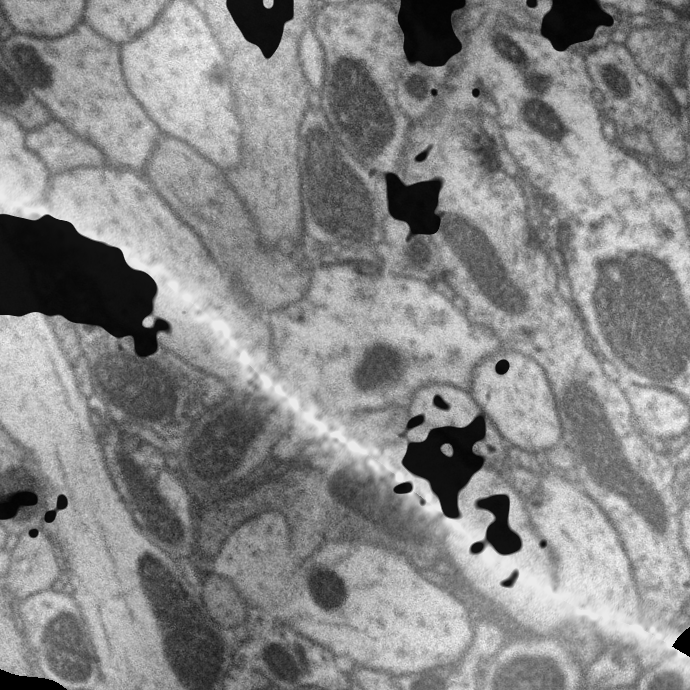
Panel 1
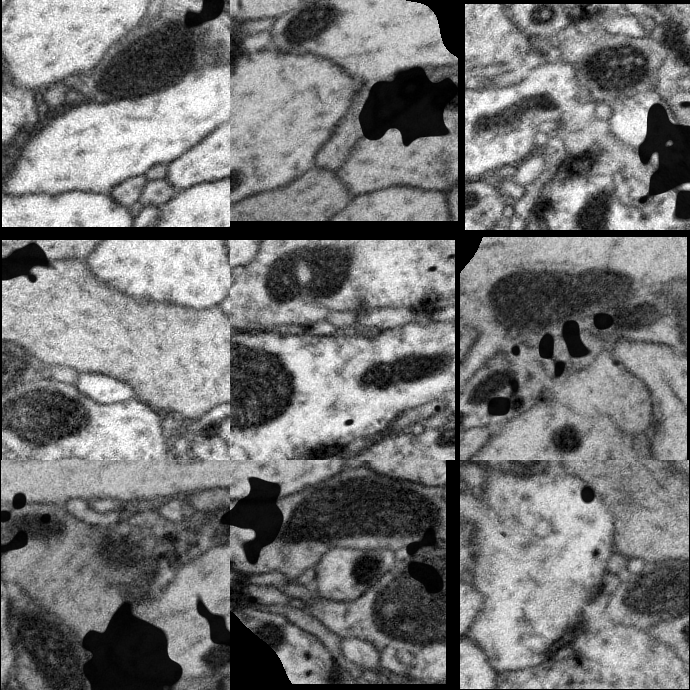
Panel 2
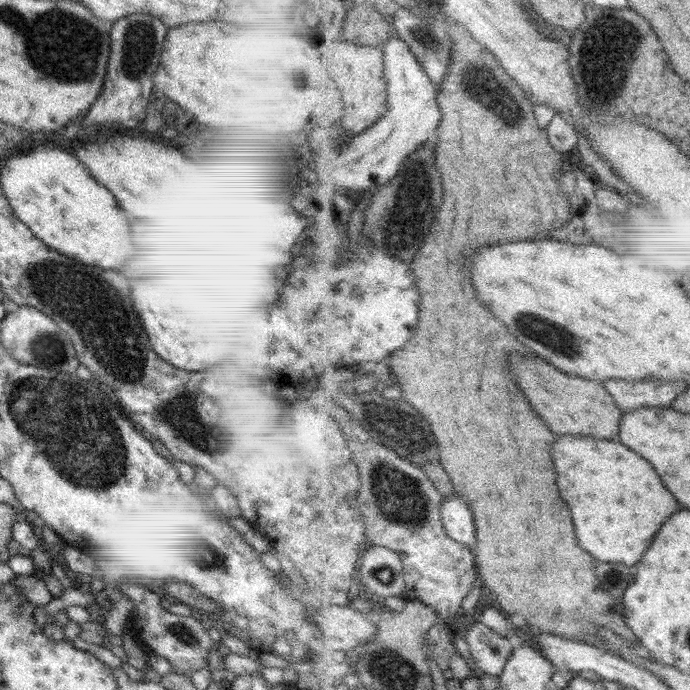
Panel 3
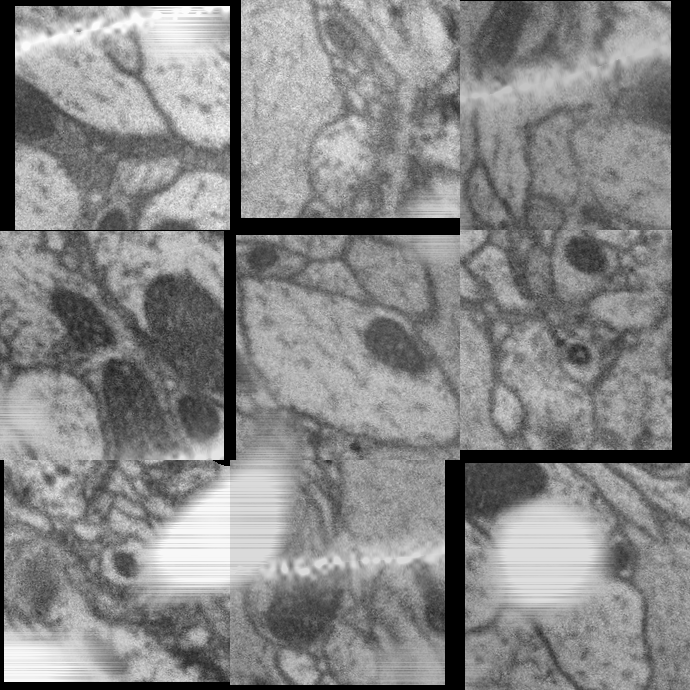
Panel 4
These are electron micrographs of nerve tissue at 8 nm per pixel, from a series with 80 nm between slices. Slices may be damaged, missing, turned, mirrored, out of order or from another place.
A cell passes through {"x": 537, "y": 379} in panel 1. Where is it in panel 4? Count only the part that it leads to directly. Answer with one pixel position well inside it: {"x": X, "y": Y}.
{"x": 54, "y": 410}

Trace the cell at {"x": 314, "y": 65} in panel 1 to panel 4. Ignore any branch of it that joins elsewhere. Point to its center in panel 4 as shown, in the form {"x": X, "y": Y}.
{"x": 506, "y": 413}

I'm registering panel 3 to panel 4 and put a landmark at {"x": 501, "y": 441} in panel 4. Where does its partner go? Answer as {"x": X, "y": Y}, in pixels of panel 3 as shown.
{"x": 453, "y": 479}

